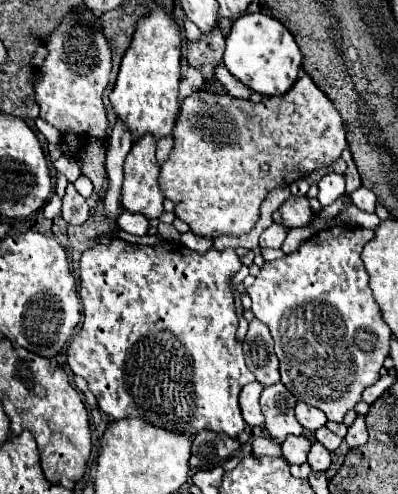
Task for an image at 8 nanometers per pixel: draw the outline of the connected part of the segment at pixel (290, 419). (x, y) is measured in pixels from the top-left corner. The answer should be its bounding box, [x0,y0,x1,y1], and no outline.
[260,382,302,440]

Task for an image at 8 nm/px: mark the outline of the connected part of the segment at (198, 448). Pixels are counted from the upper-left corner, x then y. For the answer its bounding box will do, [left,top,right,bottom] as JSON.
[190,430,240,470]

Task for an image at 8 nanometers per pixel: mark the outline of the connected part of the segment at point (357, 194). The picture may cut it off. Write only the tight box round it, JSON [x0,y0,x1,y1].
[352,186,376,212]

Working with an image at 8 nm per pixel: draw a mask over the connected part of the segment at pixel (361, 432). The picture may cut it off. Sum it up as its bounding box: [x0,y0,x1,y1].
[344,414,368,448]

